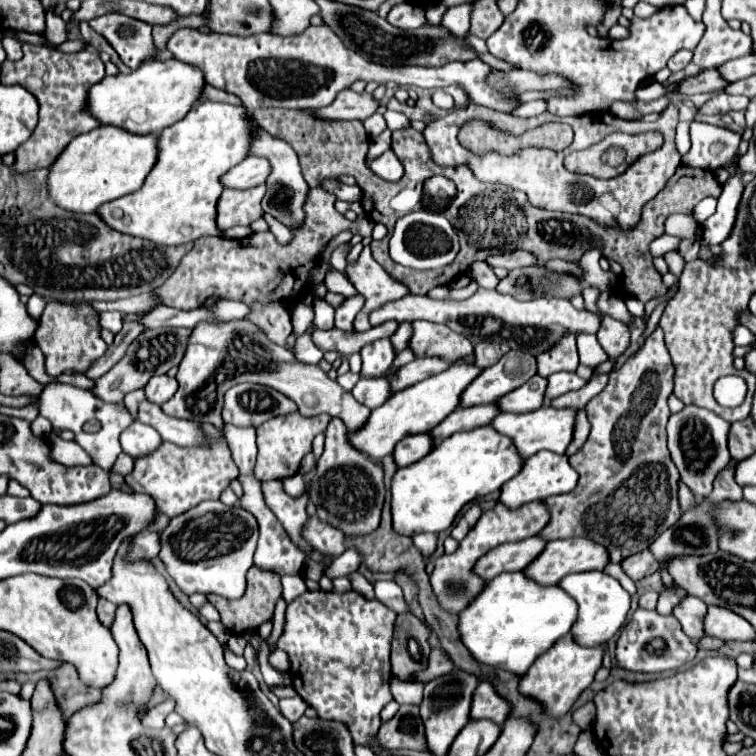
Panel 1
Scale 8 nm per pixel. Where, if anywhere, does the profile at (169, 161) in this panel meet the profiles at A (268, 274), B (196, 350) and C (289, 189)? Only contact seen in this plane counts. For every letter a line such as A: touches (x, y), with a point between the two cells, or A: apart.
A: touches (207, 236)
B: apart
C: touches (253, 140)

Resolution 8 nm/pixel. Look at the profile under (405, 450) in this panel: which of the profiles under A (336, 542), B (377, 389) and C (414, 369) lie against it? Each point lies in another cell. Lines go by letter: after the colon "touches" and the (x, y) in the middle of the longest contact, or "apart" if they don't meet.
A: apart
B: apart
C: apart

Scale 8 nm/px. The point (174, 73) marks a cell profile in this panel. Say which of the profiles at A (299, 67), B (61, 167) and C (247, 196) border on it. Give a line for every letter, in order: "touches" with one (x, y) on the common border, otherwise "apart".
A: touches (193, 65)
B: touches (129, 130)
C: apart

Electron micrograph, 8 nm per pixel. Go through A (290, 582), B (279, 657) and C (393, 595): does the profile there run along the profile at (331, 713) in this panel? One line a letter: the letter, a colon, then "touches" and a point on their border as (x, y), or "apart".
A: touches (297, 596)
B: touches (287, 655)
C: touches (386, 605)

